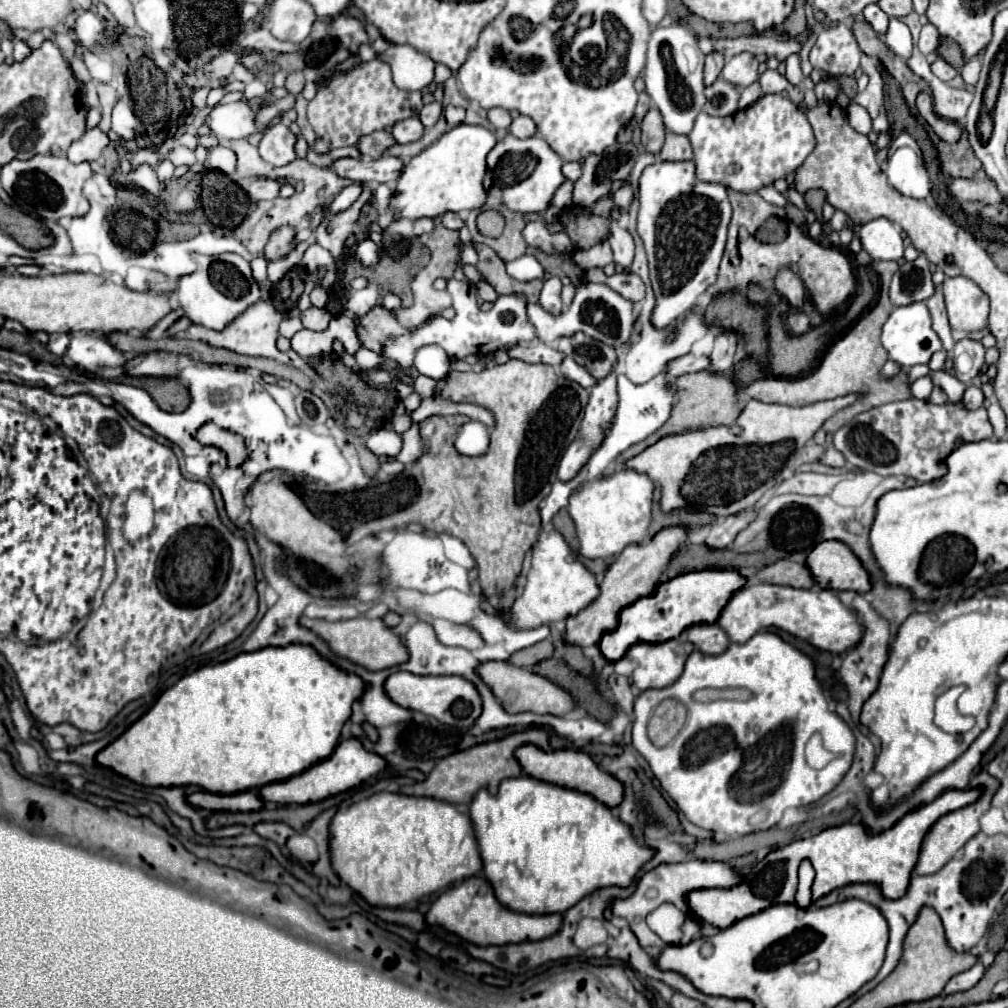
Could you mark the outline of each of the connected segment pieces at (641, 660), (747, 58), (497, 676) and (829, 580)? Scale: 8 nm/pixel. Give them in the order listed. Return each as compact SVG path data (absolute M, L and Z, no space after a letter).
M683 635L681 637L675 637L675 639L669 639L669 641L663 641L663 643L637 643L637 645L633 645L627 651L627 657L639 663L639 667L631 675L633 685L639 691L645 691L645 689L661 689L661 687L671 685L671 681L677 681L679 673L683 671L685 661L687 661L687 657L689 657L689 653L693 649L695 647L691 645L691 641L687 641Z
M743 51L743 53L731 57L725 63L725 67L721 71L721 77L727 79L727 81L731 81L733 85L747 87L747 85L751 85L759 77L759 71L757 69L759 69L757 57L753 53Z
M487 661L487 663L481 663L477 671L479 671L481 679L493 689L493 693L499 697L499 701L503 703L503 707L509 713L531 711L531 713L551 713L551 715L563 717L563 715L567 715L569 711L573 711L577 707L571 693L565 691L563 687L555 685L547 677L541 677L541 675L531 673L527 669L515 667L507 661Z
M823 541L807 557L807 565L823 589L871 591L871 579L855 553L841 541Z

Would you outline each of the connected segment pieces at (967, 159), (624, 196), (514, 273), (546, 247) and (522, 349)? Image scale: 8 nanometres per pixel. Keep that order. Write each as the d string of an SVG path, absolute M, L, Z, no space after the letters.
M929 129L929 137L939 151L941 169L947 177L973 177L977 173L981 161L975 157L965 131L957 143L941 141L931 129Z
M623 183L623 185L613 193L613 201L615 201L615 205L617 205L619 209L629 209L629 205L631 205L631 201L633 201L633 191L631 191L631 187L629 187L627 183Z
M523 255L523 257L515 259L515 261L509 261L507 263L507 273L511 277L545 277L543 267L531 255Z
M529 221L525 225L525 229L523 229L523 237L525 237L527 245L537 247L537 249L549 253L549 255L555 253L553 241L551 241L551 231L547 229L545 223L541 223L541 221Z
M529 341L525 345L515 345L511 351L509 351L509 357L513 359L521 359L521 361L527 361L527 363L545 363L545 365L561 365L563 361L563 353L559 353L557 349L549 347L549 345L541 345L537 341Z

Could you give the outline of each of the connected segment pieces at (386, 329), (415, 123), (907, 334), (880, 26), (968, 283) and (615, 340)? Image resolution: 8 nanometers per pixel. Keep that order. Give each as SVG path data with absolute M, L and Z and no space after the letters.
M379 305L373 307L367 315L355 319L355 331L357 331L361 345L371 351L379 351L385 339L407 333L407 329L399 325L395 315L387 313L387 309Z
M411 117L407 121L399 121L397 125L393 125L391 133L393 133L393 137L395 137L397 143L413 143L413 141L417 141L417 139L423 137L425 127L419 121L419 117Z
M923 301L919 303L911 303L911 305L903 305L903 307L895 307L893 313L889 315L887 323L883 325L883 335L881 335L881 343L889 353L889 359L903 365L903 367L913 367L919 363L929 363L931 355L939 349L943 349L937 333L931 327L931 315L929 309Z
M867 5L867 9L863 9L863 19L865 19L865 23L869 23L877 33L885 33L885 31L887 31L889 17L879 9L879 5Z
M947 277L941 285L951 329L981 331L987 327L989 301L987 295L967 277Z
M581 283L575 299L571 303L571 307L565 313L559 315L551 315L547 313L539 303L535 305L527 305L527 315L529 321L535 325L537 329L537 337L541 341L555 341L559 337L573 337L577 331L583 331L585 335L609 345L609 347L619 347L619 345L627 345L631 343L633 337L633 303L625 297L621 297L617 291L613 291L609 285L605 283Z

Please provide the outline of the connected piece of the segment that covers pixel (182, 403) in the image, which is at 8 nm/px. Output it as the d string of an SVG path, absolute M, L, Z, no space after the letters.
M165 377L141 379L141 387L155 399L155 403L163 411L179 413L187 409L187 405L191 403L189 391L177 379L165 379Z

